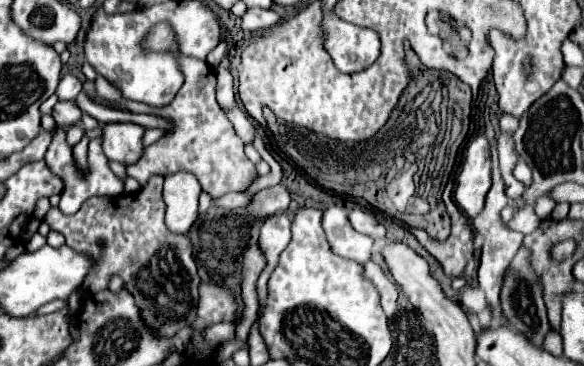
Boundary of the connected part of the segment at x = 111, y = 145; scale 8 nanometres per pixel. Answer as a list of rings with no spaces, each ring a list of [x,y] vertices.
[[[112,122],[102,126],[102,152],[108,160],[134,164],[142,156],[144,128],[130,122]]]

